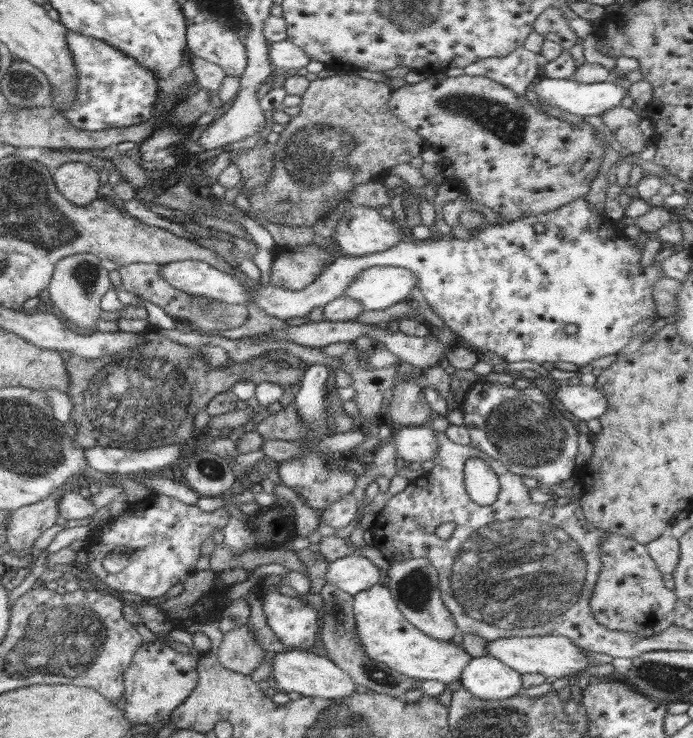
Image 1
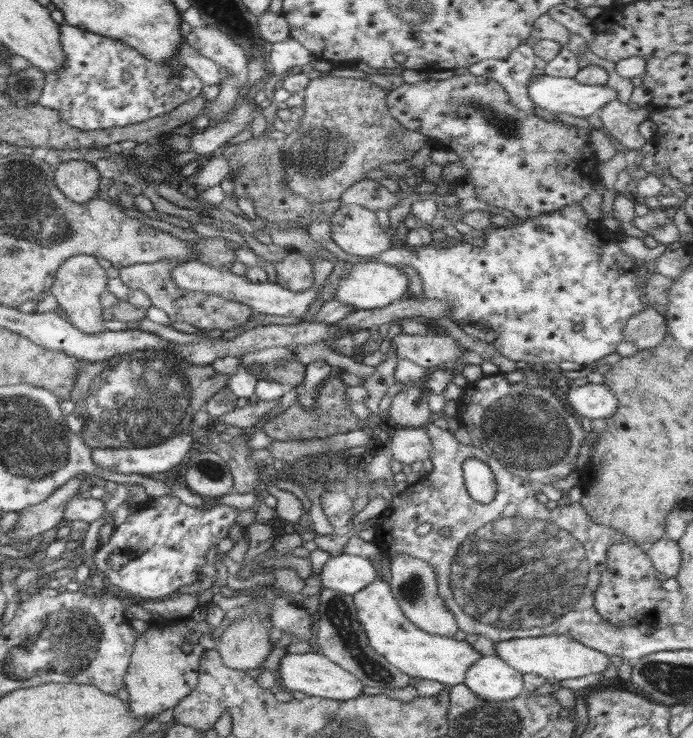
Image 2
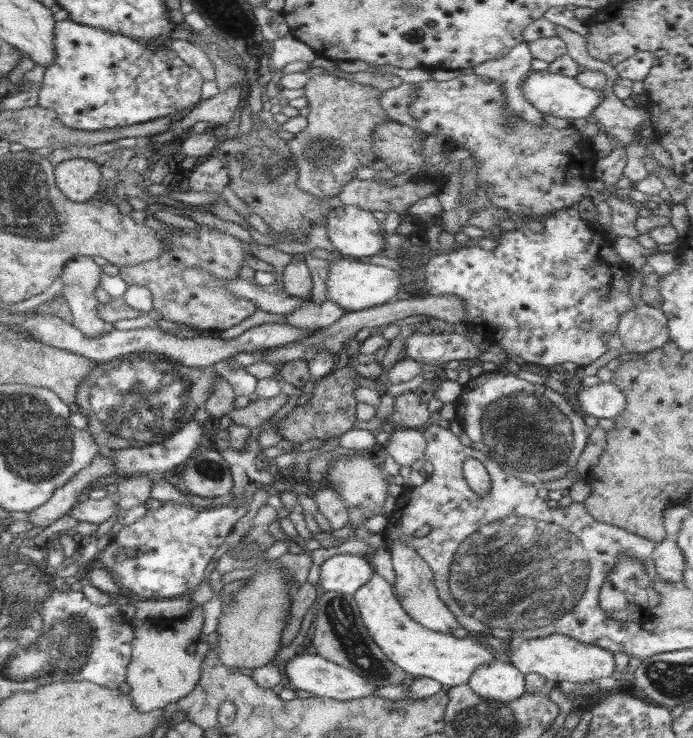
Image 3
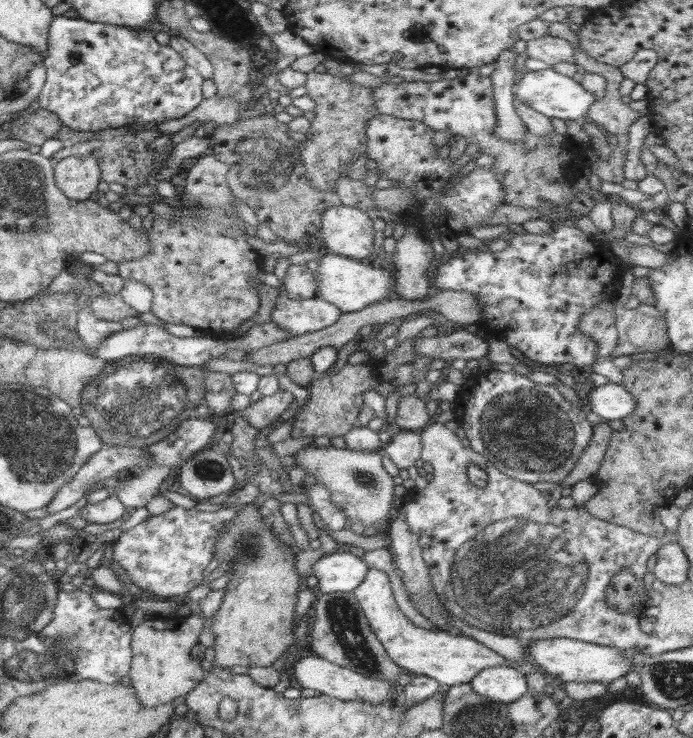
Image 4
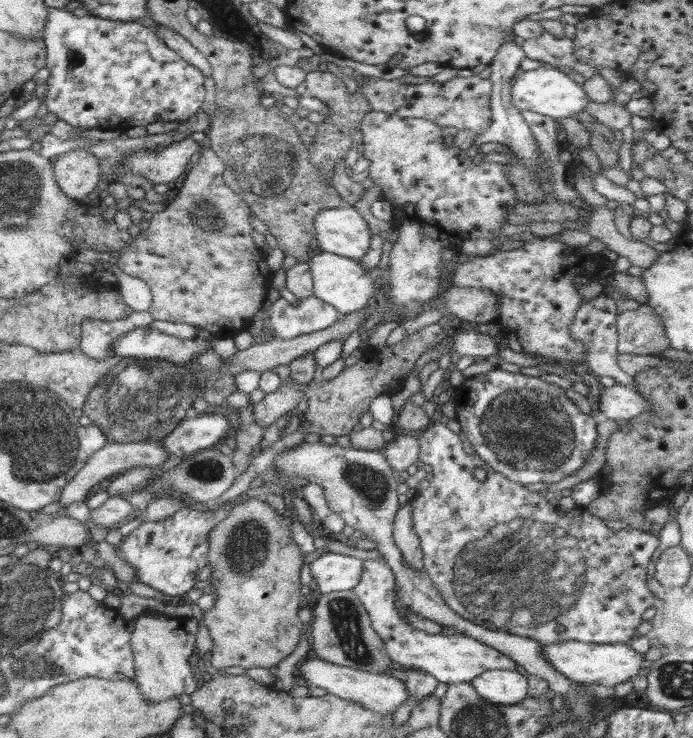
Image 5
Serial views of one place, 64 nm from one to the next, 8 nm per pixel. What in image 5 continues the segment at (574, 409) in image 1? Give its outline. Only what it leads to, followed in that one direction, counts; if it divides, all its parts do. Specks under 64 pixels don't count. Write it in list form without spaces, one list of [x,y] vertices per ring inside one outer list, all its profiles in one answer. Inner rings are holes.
[[[614,385],[600,391],[600,412],[608,419],[630,420],[653,410],[648,397],[629,386]]]

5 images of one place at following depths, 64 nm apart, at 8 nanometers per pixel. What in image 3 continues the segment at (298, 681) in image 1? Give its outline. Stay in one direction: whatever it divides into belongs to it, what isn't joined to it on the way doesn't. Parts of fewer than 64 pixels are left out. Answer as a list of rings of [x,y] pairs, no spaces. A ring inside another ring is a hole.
[[[316,654],[296,655],[281,666],[284,672],[285,683],[295,691],[310,692],[319,697],[333,698],[339,701],[354,700],[376,696],[378,686],[369,684],[362,676],[348,668],[339,666],[326,658]]]

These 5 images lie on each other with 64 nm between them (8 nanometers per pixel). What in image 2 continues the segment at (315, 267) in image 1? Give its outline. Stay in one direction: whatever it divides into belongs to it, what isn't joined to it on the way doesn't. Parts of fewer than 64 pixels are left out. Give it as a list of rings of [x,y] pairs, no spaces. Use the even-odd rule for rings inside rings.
[[[290,250],[282,262],[275,264],[278,273],[276,283],[292,292],[304,292],[312,287],[312,265],[307,257],[302,252]]]

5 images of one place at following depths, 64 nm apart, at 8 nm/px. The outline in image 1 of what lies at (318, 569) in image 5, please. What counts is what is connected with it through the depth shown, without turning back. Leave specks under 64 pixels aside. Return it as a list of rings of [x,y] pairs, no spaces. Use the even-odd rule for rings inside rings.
[[[352,554],[328,562],[326,583],[354,596],[384,581],[382,570],[368,558]]]

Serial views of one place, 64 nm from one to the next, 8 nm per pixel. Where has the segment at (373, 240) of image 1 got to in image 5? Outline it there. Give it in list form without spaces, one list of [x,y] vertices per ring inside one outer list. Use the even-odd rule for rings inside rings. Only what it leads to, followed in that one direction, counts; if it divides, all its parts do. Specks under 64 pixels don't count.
[[[352,206],[324,208],[314,217],[316,240],[324,252],[360,262],[368,252],[372,232]]]

